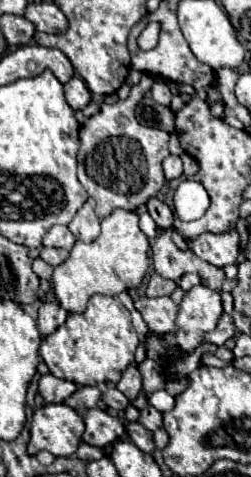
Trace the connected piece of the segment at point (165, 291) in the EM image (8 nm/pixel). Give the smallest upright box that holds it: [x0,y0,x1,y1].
[147,275,177,297]

